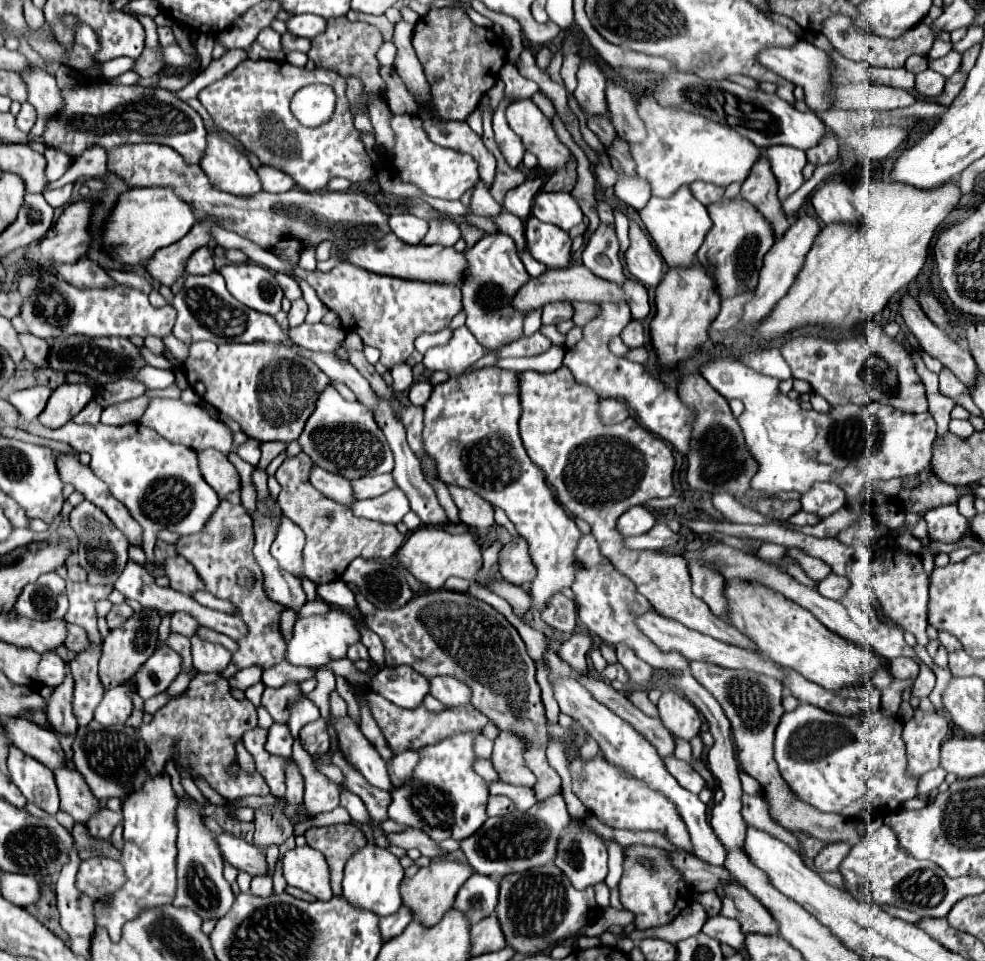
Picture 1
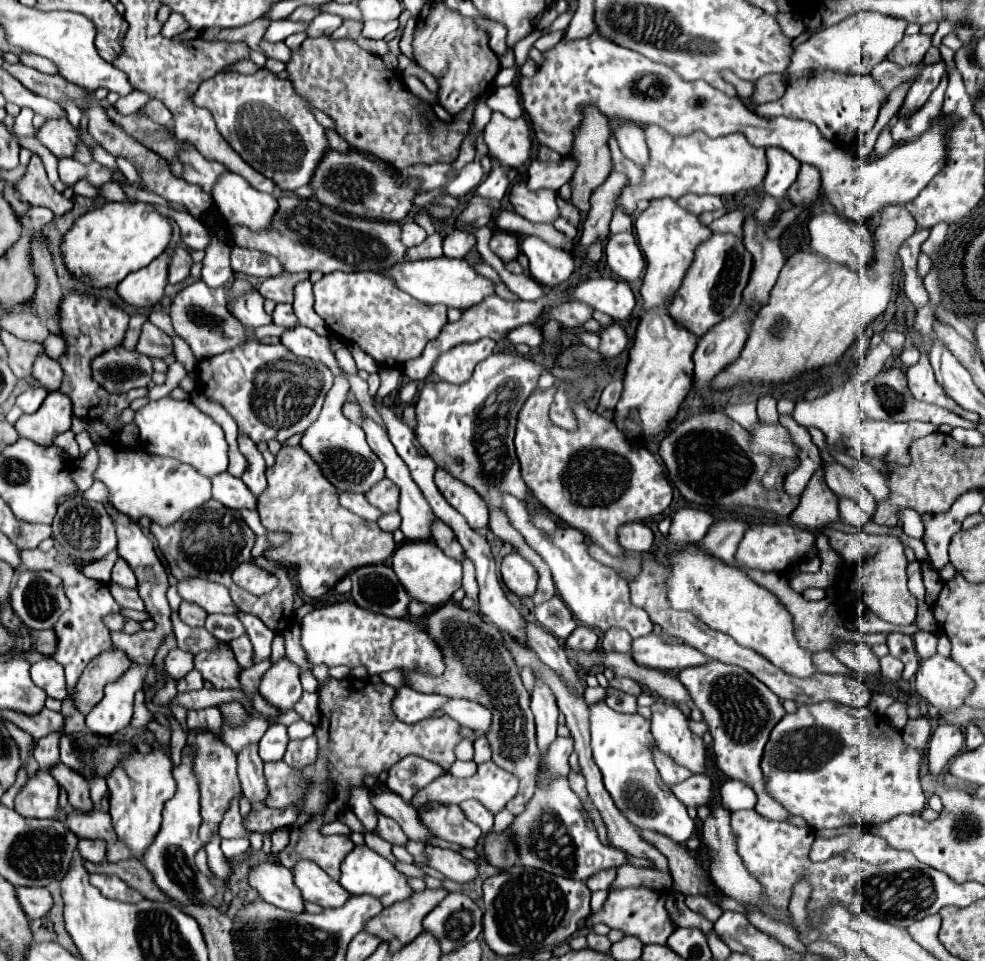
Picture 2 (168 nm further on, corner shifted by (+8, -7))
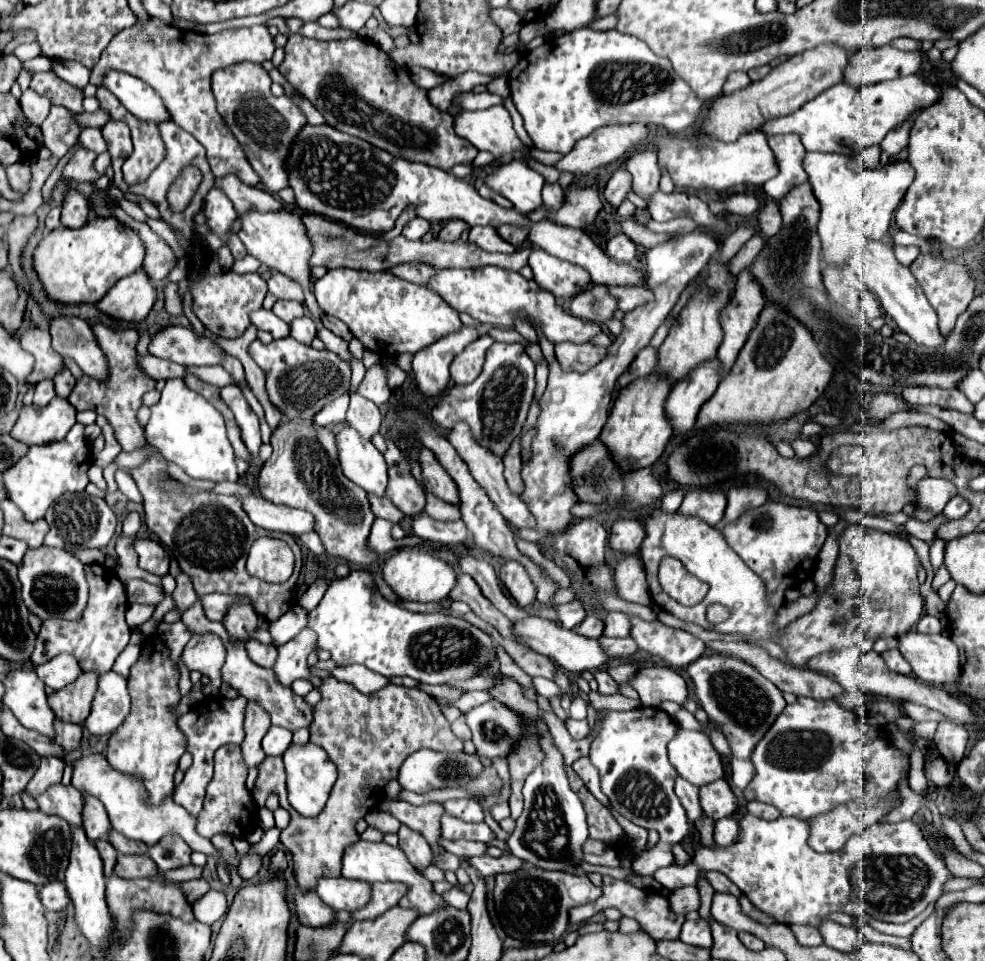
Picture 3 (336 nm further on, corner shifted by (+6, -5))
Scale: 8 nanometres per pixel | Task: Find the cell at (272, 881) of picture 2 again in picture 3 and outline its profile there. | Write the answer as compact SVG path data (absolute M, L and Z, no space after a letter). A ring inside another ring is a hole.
M300 891L294 895L294 907L298 921L310 927L322 927L334 921L334 909L330 909L316 891Z

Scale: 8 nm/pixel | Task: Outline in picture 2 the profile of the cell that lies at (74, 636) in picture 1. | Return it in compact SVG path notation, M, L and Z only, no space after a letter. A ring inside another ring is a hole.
M30 631L32 637L32 649L44 657L52 655L54 645L56 645L56 635L54 631Z

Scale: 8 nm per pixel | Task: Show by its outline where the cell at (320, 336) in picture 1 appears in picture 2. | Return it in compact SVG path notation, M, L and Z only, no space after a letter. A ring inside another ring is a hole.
M296 325L288 331L284 331L280 339L294 355L308 357L308 359L314 359L314 361L322 361L322 363L326 363L326 367L332 369L334 375L340 373L336 357L328 347L328 337L320 337L312 329L304 327L304 325Z

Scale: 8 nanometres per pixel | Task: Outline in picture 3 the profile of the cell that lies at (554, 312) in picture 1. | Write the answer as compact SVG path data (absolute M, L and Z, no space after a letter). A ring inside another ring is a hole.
M596 285L588 291L578 293L568 303L568 311L580 319L596 321L598 325L602 325L604 321L612 319L612 313L616 311L616 303L608 299L608 291L604 289L604 285Z

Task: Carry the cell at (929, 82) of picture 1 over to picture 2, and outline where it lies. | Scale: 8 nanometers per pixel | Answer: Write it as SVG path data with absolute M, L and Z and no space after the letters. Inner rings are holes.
M938 63L938 65L926 65L920 73L920 77L912 83L908 95L906 95L906 101L904 105L900 107L898 111L898 119L908 119L912 117L930 97L930 93L938 87L942 75L944 75L944 69L946 65L944 63Z

